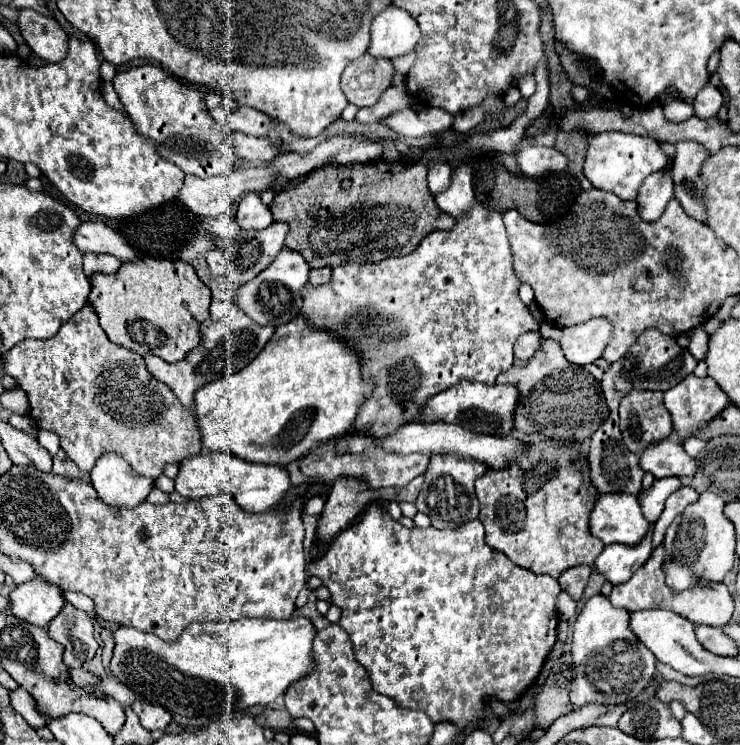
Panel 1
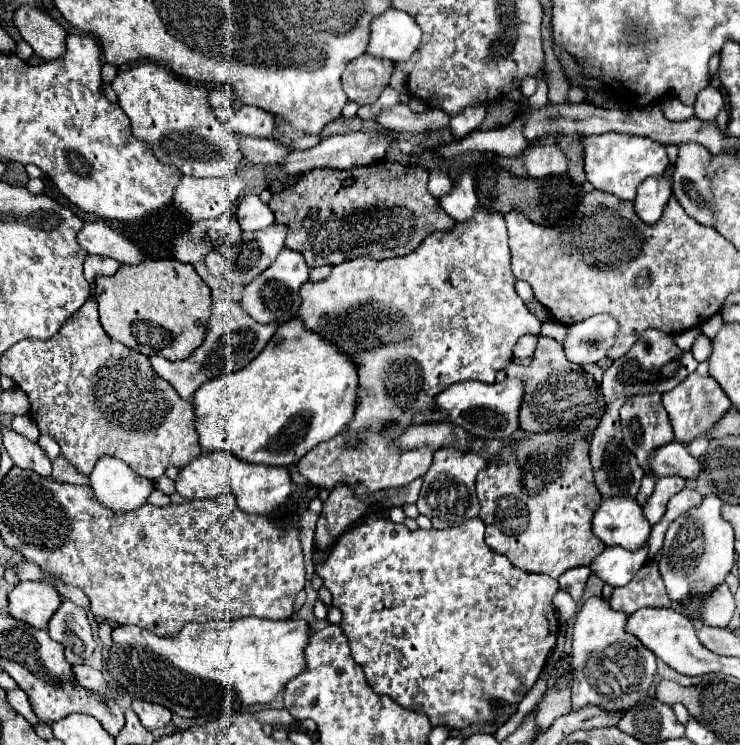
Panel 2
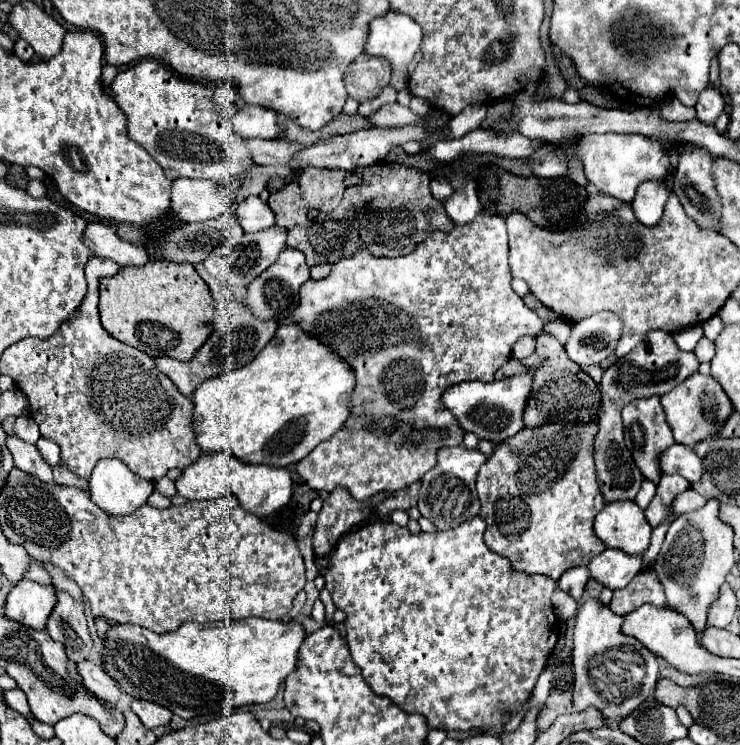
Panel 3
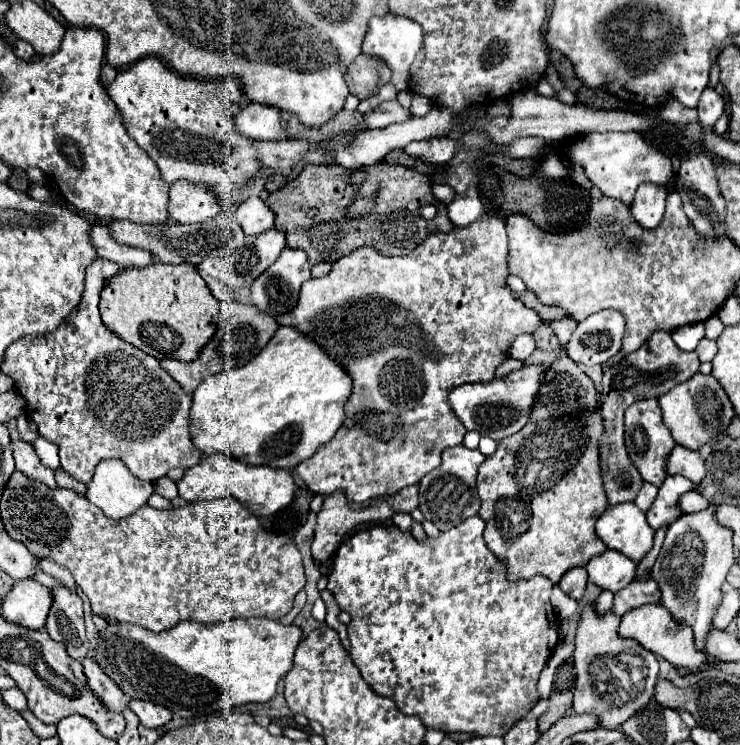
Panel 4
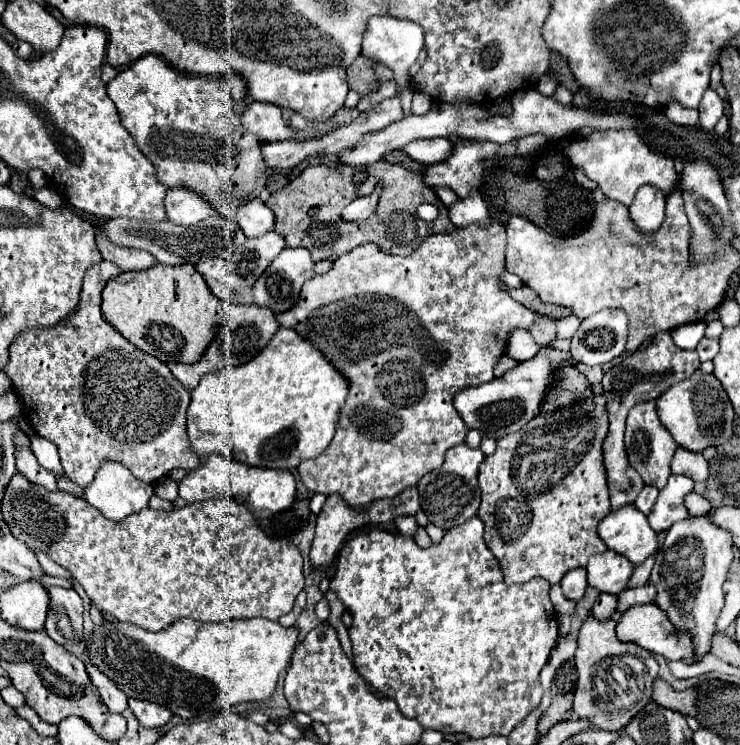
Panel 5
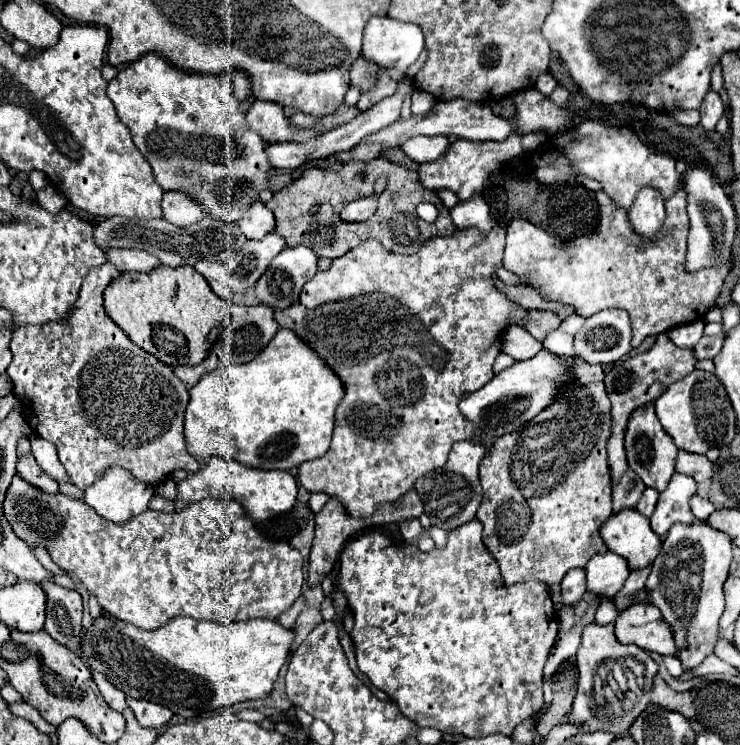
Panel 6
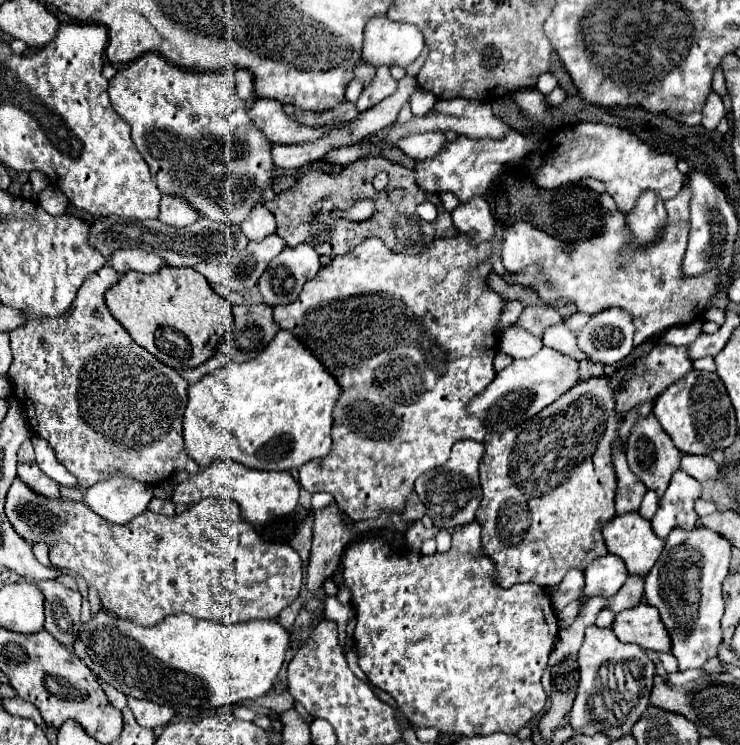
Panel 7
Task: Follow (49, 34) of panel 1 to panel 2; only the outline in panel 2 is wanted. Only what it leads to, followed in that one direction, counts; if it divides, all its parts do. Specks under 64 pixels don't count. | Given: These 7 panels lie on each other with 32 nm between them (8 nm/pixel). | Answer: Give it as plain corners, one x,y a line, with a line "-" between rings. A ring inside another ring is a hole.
22,4
14,10
12,20
22,38
34,48
34,54
38,54
40,58
54,60
64,54
66,30
40,8

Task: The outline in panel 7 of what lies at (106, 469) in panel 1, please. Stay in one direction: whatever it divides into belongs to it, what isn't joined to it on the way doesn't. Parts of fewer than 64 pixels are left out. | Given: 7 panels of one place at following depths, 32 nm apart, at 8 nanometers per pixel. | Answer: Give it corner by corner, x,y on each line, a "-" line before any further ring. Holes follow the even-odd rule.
120,474
96,482
84,492
84,504
114,524
128,524
146,510
150,500
152,488

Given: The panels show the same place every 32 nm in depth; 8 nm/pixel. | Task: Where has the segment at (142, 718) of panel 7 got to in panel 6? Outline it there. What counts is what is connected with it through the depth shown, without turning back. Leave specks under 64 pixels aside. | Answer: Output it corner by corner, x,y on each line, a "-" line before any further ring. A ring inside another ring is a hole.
128,698
128,706
132,708
136,720
140,722
140,726
144,728
160,728
164,724
170,722
170,718
174,716
174,712
166,706
148,702
148,700
136,700
136,698

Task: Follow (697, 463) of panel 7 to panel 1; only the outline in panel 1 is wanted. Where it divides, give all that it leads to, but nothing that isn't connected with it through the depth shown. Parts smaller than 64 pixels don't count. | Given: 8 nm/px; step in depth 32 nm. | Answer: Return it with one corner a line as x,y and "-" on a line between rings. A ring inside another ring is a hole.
664,440
660,444
652,444
644,450
640,458
640,466
646,472
652,472
656,478
664,476
694,476
696,460
686,454
682,444

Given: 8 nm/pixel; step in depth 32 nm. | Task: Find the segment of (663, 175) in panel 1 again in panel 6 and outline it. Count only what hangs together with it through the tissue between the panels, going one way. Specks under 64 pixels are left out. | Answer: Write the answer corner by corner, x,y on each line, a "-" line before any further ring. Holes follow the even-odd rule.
642,188
628,212
632,230
642,238
654,238
666,218
664,198
654,188

